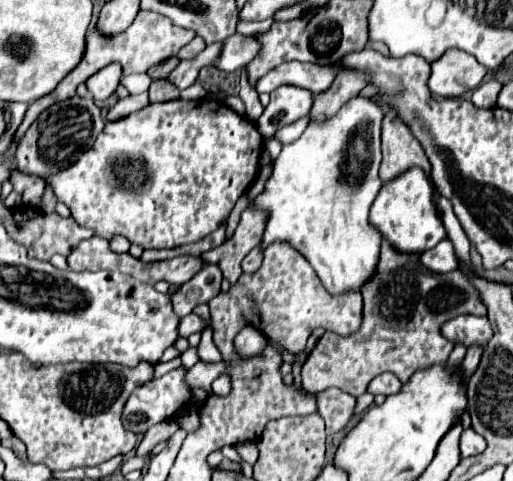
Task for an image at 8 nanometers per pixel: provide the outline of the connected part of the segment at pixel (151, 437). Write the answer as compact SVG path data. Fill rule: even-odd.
M170 419L170 421L162 421L162 423L150 427L150 429L144 433L144 439L142 439L140 445L138 445L138 455L146 455L146 453L150 453L158 443L166 441L176 429L178 429L178 423L176 423L174 419Z

